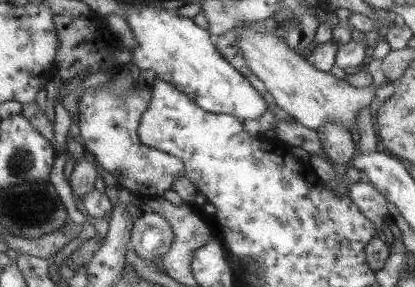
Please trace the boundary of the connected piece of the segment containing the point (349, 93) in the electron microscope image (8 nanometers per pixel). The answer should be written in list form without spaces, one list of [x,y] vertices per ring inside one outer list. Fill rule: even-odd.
[[[243,31],[233,44],[243,54],[246,65],[265,85],[273,97],[273,103],[287,112],[295,122],[316,131],[324,124],[338,124],[343,130],[356,137],[356,118],[359,110],[369,107],[374,90],[371,87],[355,88],[344,79],[336,78],[311,66],[303,54],[297,54],[277,37],[257,31]]]

